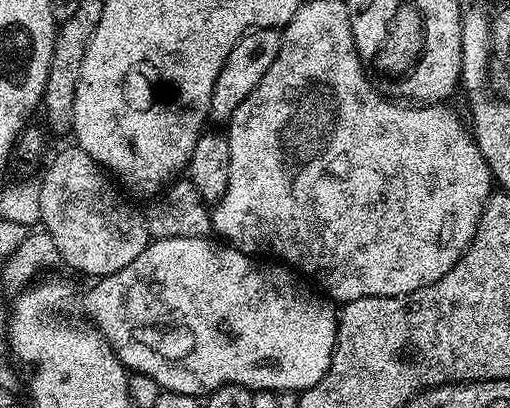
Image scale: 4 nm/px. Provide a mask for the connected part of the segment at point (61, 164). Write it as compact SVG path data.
M69 144L65 150L60 150L52 158L52 163L44 170L44 179L39 179L39 186L41 192L41 218L43 229L48 232L52 237L54 247L60 254L60 262L68 264L72 269L78 270L82 274L92 274L93 279L103 278L105 274L113 274L118 272L118 268L126 268L126 264L130 264L138 256L142 256L142 252L148 247L150 241L150 235L146 224L144 223L144 215L138 209L135 210L130 203L127 202L125 191L121 189L119 185L110 177L107 170L103 166L99 166L96 161L85 151L81 150L79 146L75 144Z

